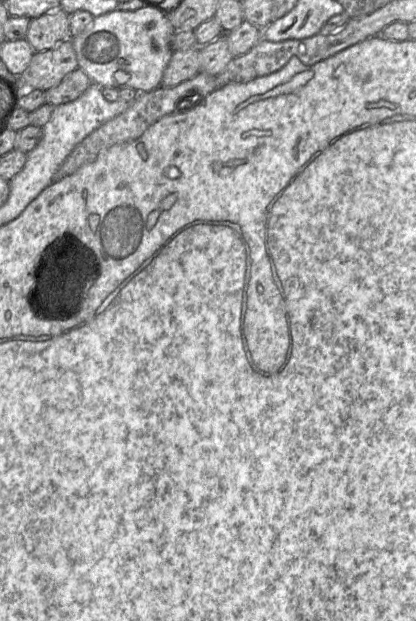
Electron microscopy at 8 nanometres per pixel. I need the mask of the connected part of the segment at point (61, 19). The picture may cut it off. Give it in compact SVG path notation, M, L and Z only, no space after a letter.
M61 7L30 19L26 40L35 52L49 50L70 38L70 15Z

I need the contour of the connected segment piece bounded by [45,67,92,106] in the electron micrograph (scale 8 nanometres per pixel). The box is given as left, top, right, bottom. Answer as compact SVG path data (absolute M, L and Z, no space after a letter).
M79 67L68 73L55 87L45 91L47 104L58 106L74 101L92 84L88 75Z

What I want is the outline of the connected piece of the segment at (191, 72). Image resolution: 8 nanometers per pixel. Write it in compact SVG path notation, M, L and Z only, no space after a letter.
M199 47L174 51L162 76L161 87L174 87L200 72Z

